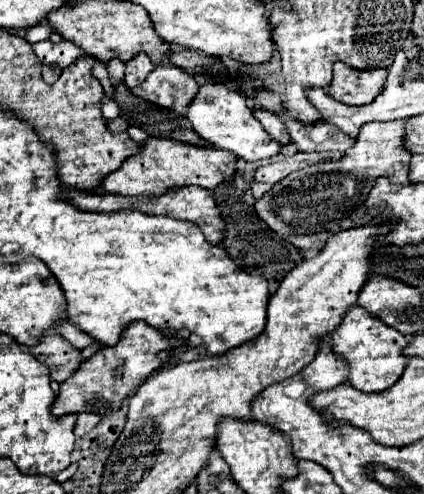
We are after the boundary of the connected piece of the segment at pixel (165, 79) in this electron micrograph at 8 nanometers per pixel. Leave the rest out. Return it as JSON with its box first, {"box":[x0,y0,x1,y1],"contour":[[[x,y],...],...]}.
{"box":[132,65,198,115],"contour":[[[158,65],[142,85],[132,89],[132,93],[154,105],[186,115],[186,107],[192,103],[192,97],[196,97],[196,89],[198,83],[184,69]]]}

